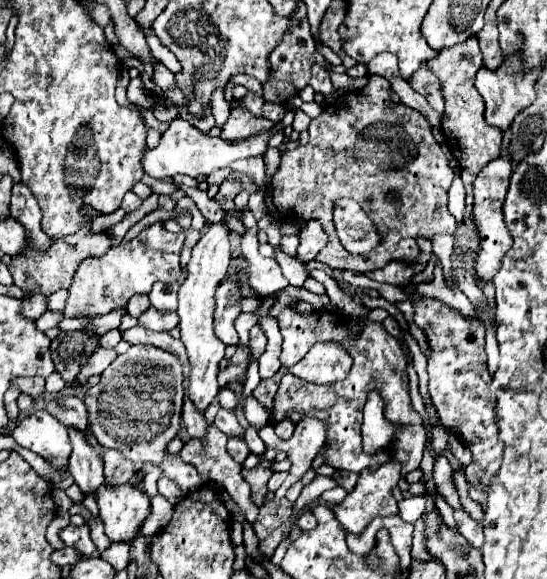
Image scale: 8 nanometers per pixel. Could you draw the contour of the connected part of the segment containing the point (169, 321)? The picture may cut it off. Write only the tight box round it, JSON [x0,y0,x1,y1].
[138,306,180,332]

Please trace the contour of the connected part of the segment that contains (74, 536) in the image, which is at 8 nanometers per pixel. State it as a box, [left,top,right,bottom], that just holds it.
[59,524,95,554]

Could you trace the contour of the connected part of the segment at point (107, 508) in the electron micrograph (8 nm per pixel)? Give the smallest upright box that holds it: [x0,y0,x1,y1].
[97,484,151,542]

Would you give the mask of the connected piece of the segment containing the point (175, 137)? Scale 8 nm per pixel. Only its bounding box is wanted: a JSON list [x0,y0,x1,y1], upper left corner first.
[141,112,293,180]

